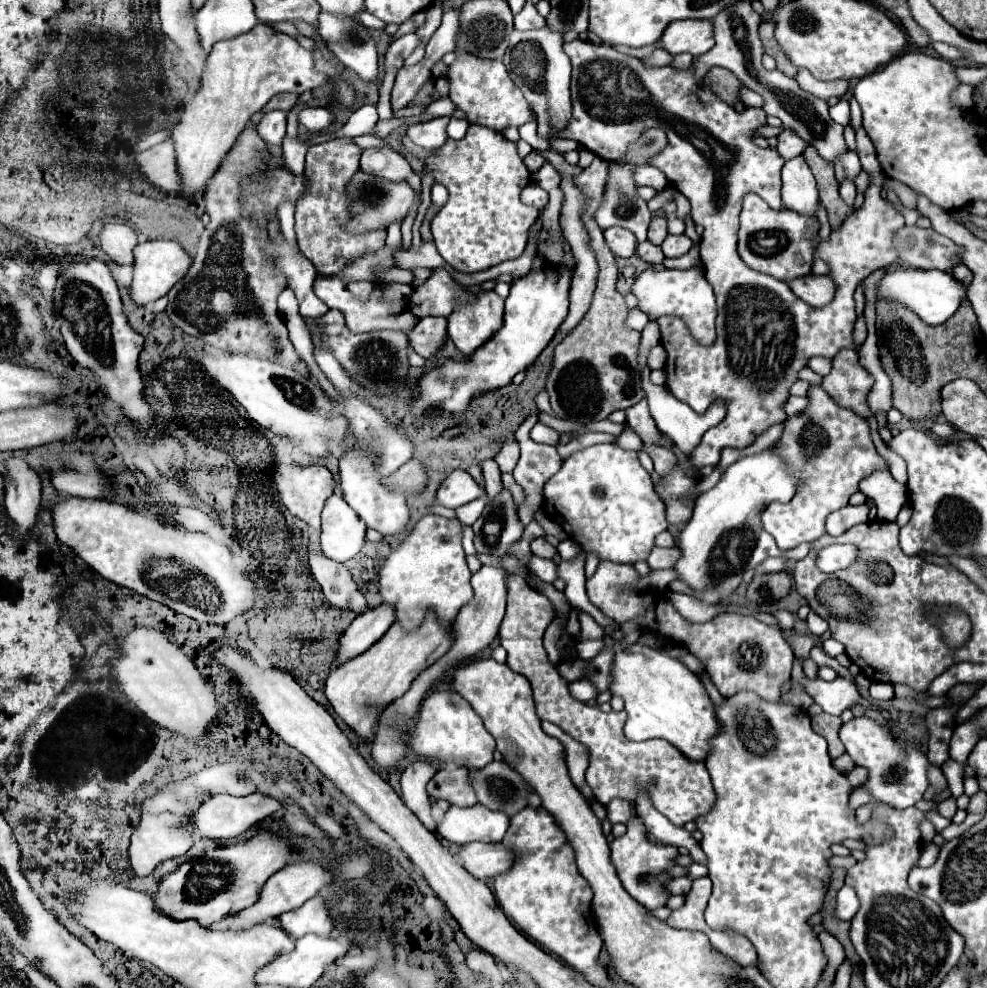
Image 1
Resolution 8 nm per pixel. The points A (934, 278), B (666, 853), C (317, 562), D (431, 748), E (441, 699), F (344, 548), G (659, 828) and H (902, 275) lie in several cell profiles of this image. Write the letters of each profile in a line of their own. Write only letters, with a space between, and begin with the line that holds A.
A H
B
C
D E
F
G

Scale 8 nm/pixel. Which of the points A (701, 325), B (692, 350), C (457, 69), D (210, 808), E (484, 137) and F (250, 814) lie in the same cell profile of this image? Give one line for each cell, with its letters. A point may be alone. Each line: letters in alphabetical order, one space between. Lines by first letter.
A
B
C
D F
E

